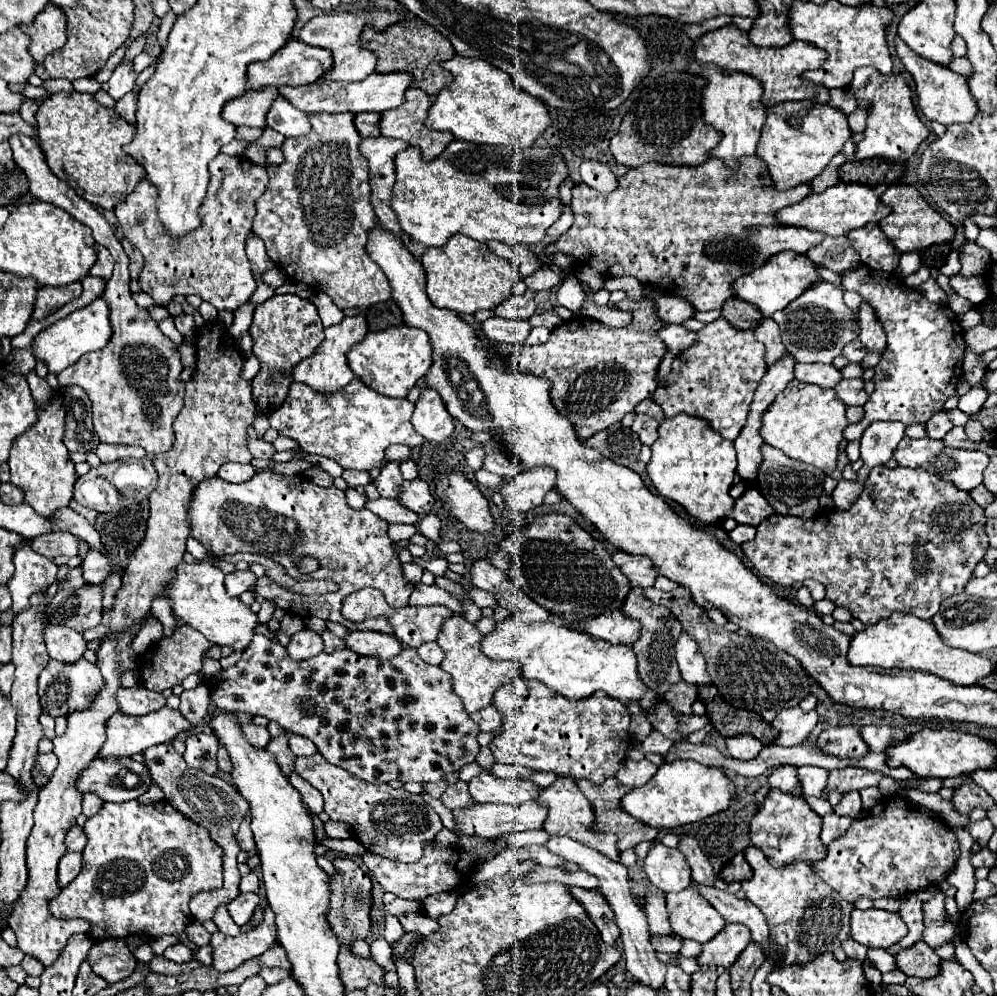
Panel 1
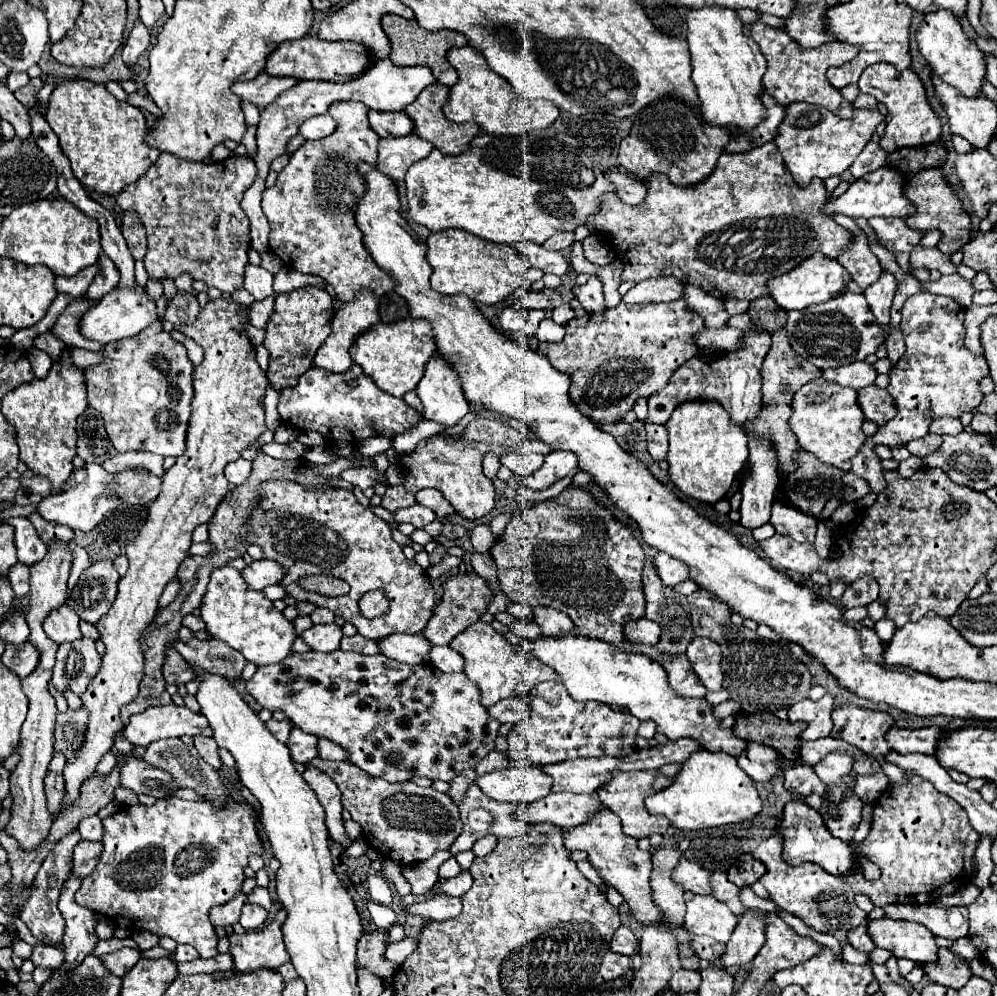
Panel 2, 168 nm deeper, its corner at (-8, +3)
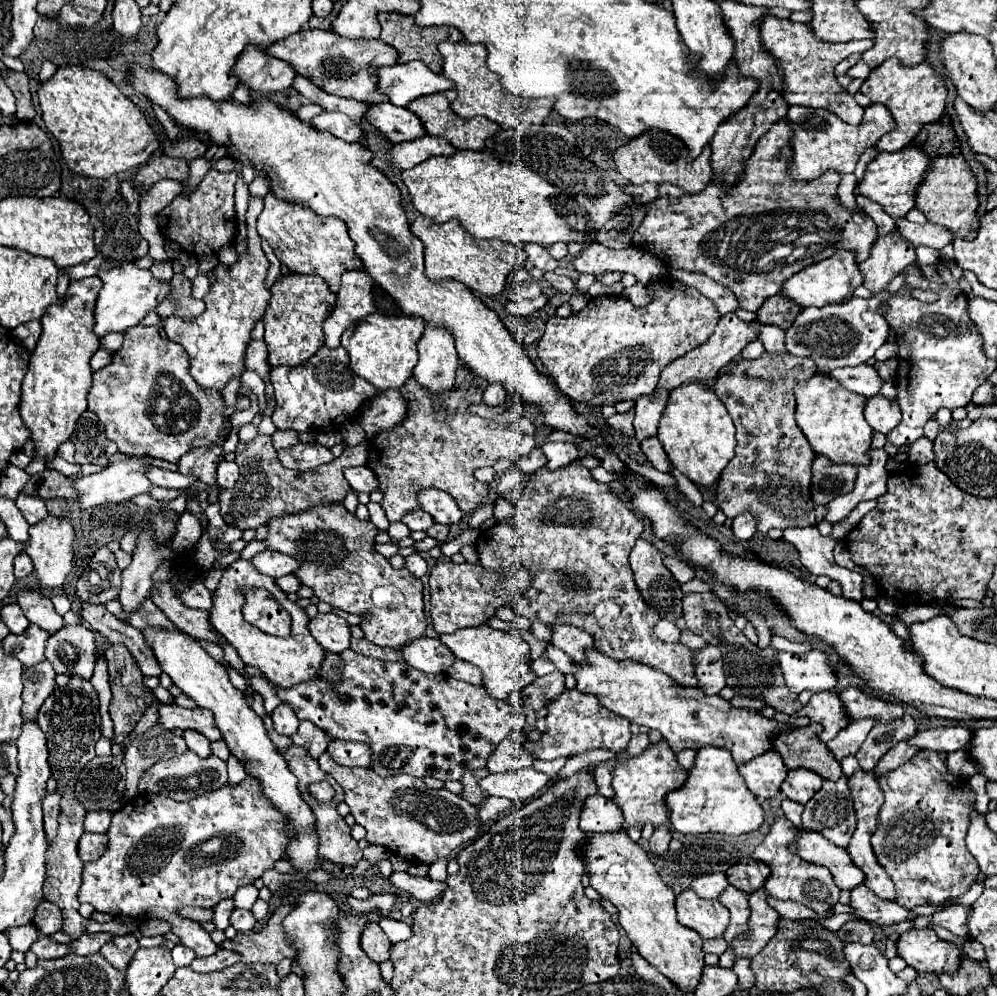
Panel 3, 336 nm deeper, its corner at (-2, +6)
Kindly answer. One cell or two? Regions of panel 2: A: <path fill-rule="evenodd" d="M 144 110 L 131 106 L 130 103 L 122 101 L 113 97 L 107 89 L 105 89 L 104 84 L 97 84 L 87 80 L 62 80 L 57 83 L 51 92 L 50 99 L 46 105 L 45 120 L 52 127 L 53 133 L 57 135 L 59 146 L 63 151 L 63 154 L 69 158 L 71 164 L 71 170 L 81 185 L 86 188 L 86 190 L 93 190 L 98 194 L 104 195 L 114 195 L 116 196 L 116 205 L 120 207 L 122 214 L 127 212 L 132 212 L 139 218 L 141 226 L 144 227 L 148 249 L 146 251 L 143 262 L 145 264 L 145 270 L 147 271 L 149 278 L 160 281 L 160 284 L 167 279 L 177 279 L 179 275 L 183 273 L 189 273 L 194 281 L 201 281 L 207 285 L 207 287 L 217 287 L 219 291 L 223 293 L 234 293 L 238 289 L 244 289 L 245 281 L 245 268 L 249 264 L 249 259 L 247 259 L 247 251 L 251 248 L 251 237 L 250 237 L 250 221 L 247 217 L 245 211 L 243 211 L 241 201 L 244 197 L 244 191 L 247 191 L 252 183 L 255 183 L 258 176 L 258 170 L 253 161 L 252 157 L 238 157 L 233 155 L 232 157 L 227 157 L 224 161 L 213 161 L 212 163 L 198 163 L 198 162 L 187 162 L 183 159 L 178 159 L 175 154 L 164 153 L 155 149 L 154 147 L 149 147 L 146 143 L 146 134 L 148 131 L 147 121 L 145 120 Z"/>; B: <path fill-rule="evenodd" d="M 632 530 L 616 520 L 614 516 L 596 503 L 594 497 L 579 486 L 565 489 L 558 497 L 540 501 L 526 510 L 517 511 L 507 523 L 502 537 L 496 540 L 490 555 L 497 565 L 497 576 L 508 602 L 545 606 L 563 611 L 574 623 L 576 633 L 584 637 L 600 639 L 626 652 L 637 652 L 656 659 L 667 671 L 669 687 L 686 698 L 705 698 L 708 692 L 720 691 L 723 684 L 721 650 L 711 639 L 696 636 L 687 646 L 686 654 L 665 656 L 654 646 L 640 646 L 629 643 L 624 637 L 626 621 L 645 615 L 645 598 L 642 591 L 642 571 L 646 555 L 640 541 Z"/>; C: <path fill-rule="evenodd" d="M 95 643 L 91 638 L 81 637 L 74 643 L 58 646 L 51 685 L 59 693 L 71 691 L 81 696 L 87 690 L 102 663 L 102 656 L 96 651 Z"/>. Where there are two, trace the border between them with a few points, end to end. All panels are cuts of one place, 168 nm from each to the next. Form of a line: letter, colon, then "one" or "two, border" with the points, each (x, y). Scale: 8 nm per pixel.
A: two, border (161, 151), (148, 168), (116, 196)
B: two, border (686, 654), (685, 656), (690, 662), (694, 673), (708, 691)
C: one

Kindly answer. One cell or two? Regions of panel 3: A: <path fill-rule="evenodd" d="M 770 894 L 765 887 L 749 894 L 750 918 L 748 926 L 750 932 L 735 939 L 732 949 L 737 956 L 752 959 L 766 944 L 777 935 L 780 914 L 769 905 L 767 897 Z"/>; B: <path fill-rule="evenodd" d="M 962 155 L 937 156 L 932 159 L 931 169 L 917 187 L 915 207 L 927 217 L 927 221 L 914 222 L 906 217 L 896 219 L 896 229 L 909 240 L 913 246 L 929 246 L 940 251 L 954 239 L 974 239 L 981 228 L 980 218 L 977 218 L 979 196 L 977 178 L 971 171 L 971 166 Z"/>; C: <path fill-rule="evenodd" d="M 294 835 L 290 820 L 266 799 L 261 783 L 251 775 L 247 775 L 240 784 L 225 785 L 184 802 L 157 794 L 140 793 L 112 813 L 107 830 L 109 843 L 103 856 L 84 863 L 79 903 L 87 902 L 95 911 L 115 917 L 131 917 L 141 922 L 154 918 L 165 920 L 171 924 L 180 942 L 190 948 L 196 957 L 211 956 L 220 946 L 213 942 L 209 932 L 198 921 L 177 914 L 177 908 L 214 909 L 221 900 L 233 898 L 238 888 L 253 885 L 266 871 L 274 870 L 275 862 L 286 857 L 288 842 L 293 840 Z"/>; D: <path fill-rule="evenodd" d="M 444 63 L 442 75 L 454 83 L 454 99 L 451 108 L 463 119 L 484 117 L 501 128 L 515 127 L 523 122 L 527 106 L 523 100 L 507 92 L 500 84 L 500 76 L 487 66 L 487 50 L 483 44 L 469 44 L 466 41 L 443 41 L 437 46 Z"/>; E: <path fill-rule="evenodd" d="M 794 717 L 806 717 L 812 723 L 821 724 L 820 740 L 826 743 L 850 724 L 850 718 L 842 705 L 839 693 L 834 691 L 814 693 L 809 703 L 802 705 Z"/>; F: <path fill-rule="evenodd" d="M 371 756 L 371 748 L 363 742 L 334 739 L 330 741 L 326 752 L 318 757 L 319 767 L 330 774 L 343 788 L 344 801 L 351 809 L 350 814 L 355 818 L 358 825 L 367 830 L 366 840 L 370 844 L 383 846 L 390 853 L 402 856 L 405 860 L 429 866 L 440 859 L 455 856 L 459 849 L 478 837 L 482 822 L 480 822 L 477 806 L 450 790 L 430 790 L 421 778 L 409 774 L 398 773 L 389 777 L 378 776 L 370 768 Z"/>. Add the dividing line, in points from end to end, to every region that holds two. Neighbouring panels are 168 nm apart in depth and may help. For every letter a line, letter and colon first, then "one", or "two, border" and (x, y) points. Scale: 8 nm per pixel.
A: one
B: two, border (927, 221), (940, 223), (954, 238)
C: one
D: one
E: one
F: two, border (326, 750), (340, 765), (369, 767)

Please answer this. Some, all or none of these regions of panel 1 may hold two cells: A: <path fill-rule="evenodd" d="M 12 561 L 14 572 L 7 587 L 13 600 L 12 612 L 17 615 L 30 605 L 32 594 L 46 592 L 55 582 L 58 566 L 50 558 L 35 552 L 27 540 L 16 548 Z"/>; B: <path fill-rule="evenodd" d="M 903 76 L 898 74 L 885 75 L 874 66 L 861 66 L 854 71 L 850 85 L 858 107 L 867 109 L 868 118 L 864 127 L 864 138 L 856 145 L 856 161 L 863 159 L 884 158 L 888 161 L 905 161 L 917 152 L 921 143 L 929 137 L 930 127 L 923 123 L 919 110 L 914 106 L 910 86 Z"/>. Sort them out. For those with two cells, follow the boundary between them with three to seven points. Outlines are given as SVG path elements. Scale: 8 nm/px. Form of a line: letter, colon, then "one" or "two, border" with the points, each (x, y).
A: one
B: one

